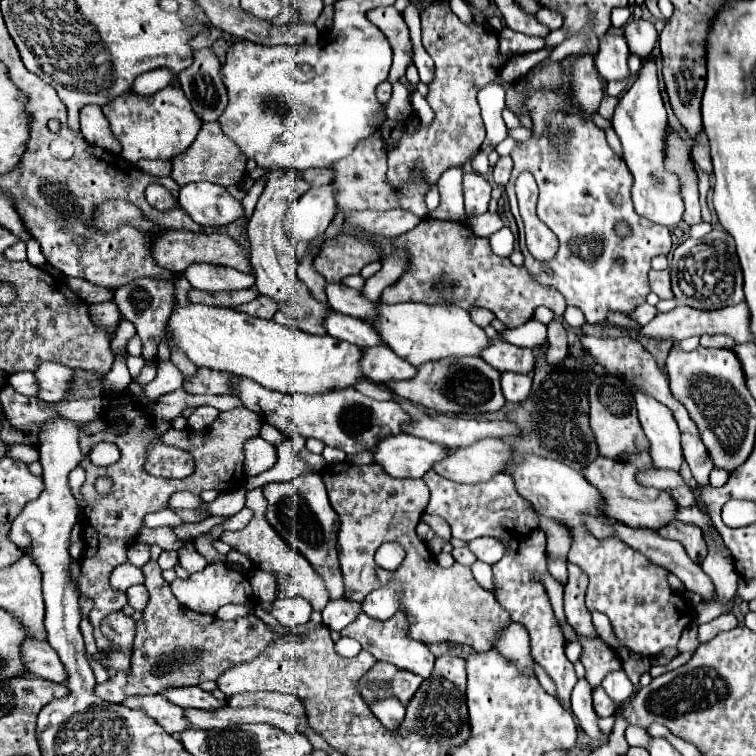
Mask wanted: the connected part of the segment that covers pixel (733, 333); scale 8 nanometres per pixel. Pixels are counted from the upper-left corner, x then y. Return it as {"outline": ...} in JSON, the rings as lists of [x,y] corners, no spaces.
{"outline":[[[742,302],[738,306],[722,308],[722,310],[716,310],[716,312],[698,312],[694,308],[678,306],[678,308],[670,310],[670,312],[666,312],[666,314],[658,314],[650,324],[642,326],[642,336],[656,338],[656,340],[680,342],[684,338],[702,336],[702,334],[724,334],[724,336],[730,336],[734,342],[754,342],[754,338],[750,336],[750,328],[748,328],[746,302]]]}

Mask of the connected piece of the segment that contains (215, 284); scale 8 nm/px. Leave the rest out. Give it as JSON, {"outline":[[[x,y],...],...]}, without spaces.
{"outline":[[[194,262],[182,272],[192,288],[208,292],[232,292],[254,286],[254,276],[234,270],[230,266],[214,266],[206,262]]]}

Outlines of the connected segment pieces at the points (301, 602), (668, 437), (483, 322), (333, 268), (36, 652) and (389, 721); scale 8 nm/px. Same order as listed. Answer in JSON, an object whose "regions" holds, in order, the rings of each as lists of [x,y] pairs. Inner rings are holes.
{"regions":[[[[294,596],[294,598],[278,598],[272,602],[272,616],[282,622],[288,628],[298,628],[310,620],[312,606],[306,598]]],[[[634,390],[634,400],[640,424],[650,442],[650,456],[654,468],[668,468],[680,472],[684,456],[678,440],[680,430],[672,412],[642,390]]],[[[470,308],[468,312],[470,312],[470,318],[482,328],[488,326],[492,322],[492,318],[494,318],[494,314],[490,310],[484,310],[484,308]]],[[[336,236],[324,242],[314,260],[314,268],[330,282],[340,282],[344,276],[360,274],[360,270],[378,260],[378,250],[362,240]]],[[[26,638],[22,644],[22,664],[30,676],[38,676],[50,682],[66,680],[66,670],[48,642]]],[[[394,698],[376,700],[376,702],[370,704],[370,708],[372,708],[374,716],[384,724],[386,730],[390,730],[390,732],[400,732],[406,710],[402,708],[402,704],[398,704],[398,700],[394,700]]]]}

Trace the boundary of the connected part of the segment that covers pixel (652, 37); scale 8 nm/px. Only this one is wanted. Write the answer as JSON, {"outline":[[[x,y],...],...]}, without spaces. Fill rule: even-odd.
{"outline":[[[642,18],[640,20],[630,20],[624,26],[624,36],[628,40],[630,54],[638,56],[644,62],[652,56],[654,44],[658,40],[658,34],[656,34],[656,28],[654,28],[652,22],[646,22]]]}

